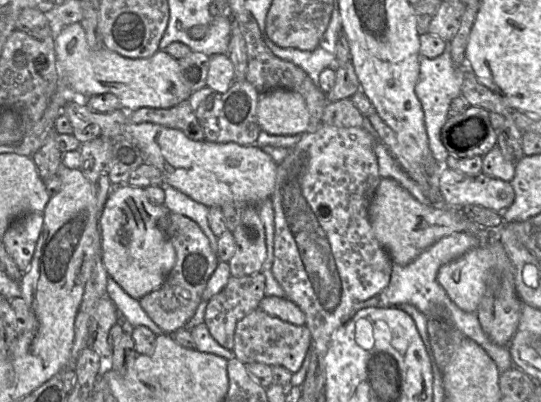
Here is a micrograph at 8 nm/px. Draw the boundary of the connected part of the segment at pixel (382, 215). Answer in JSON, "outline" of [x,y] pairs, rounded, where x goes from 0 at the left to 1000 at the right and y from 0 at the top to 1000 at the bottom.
{"outline":[[[702,443],[680,515],[680,540],[693,592],[715,624],[725,652],[752,659],[815,592],[858,577],[869,547],[848,520],[808,520],[771,500],[725,443]]]}

